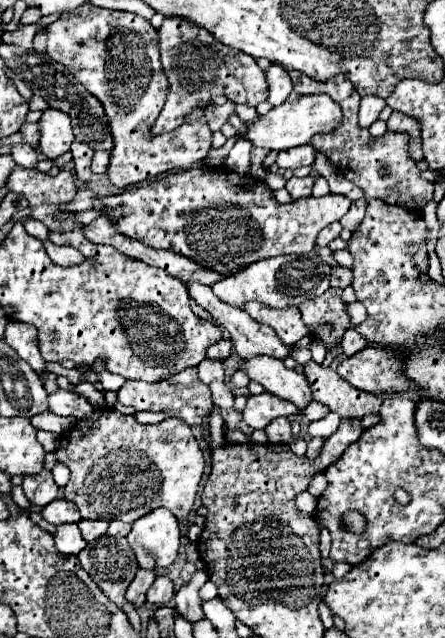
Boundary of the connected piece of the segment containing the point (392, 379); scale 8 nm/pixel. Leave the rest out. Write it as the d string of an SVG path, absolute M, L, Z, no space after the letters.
M367 346L359 354L345 358L337 372L343 380L363 392L395 394L417 390L417 386L401 372L401 358L393 350Z

